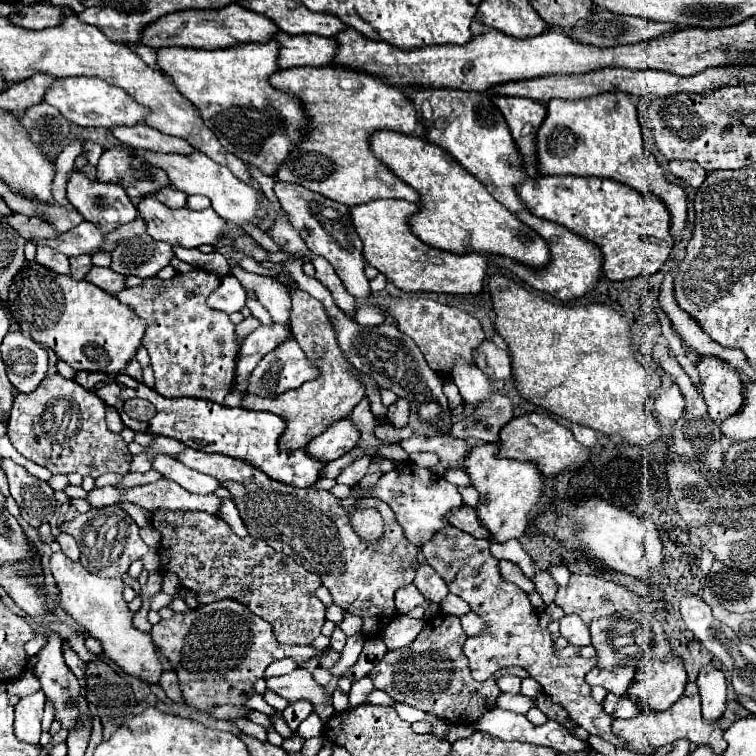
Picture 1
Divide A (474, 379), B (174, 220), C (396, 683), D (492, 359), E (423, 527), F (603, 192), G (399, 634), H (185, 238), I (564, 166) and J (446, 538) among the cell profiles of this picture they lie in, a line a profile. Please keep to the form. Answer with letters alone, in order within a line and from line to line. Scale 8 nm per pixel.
A
B H
C
D
E
F
G
I
J

